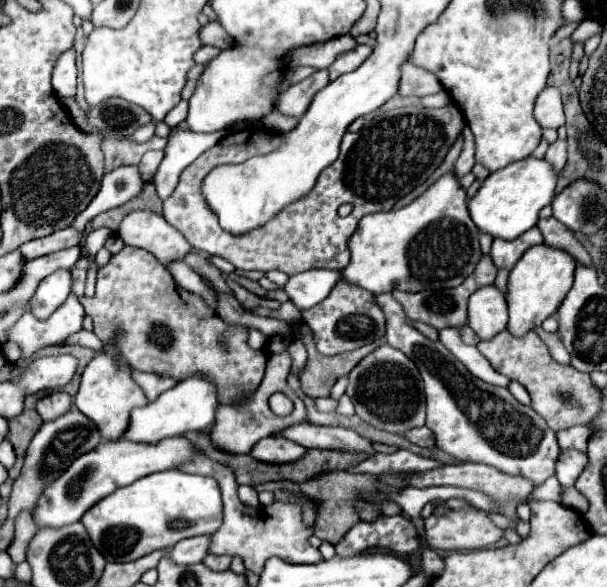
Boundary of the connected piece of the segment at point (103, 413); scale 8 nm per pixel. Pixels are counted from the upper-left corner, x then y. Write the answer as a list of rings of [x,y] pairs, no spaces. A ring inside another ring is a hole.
[[[106,345],[104,353],[96,355],[88,367],[82,373],[80,379],[80,389],[78,395],[74,397],[76,407],[90,419],[94,421],[94,425],[98,427],[102,441],[118,441],[130,423],[130,411],[134,407],[144,407],[148,405],[148,399],[144,395],[144,391],[134,383],[134,379],[130,379],[130,371],[126,367],[118,367],[116,363],[116,355],[118,355],[118,347],[114,345]]]

